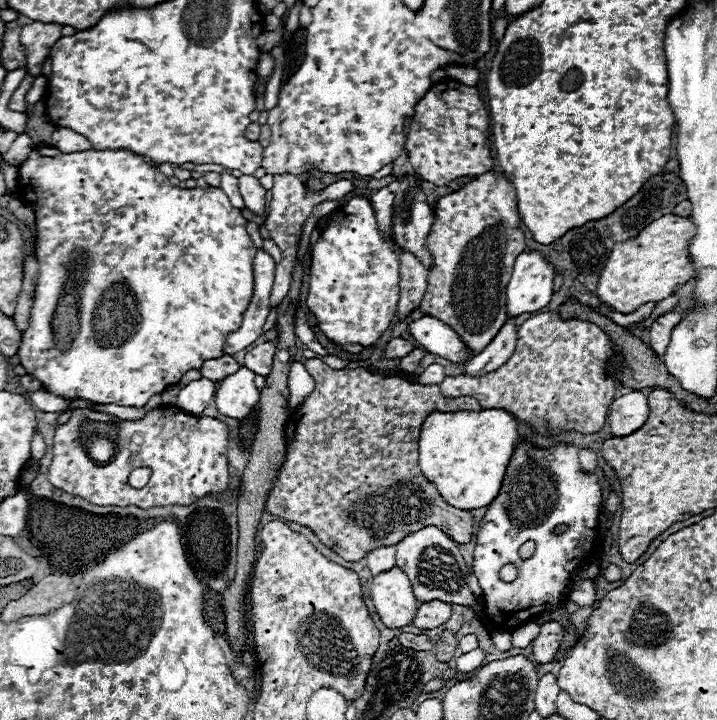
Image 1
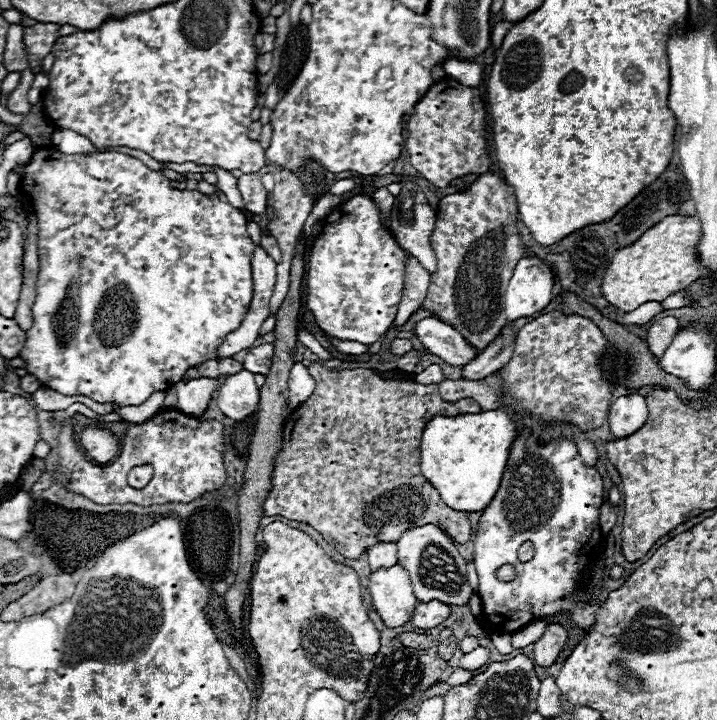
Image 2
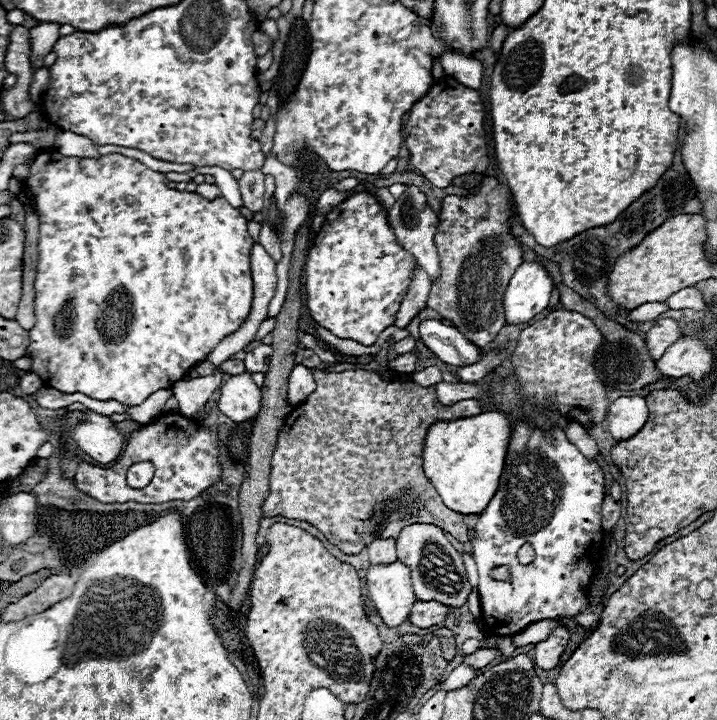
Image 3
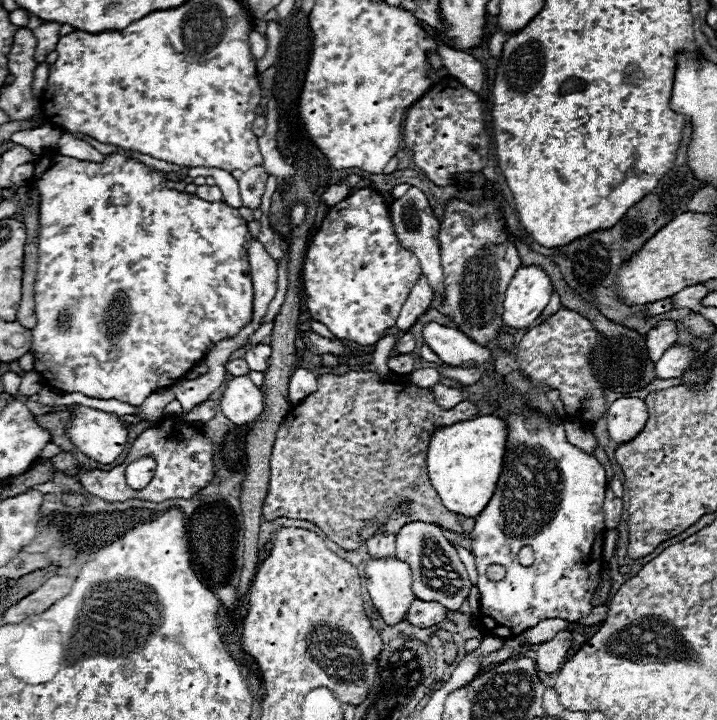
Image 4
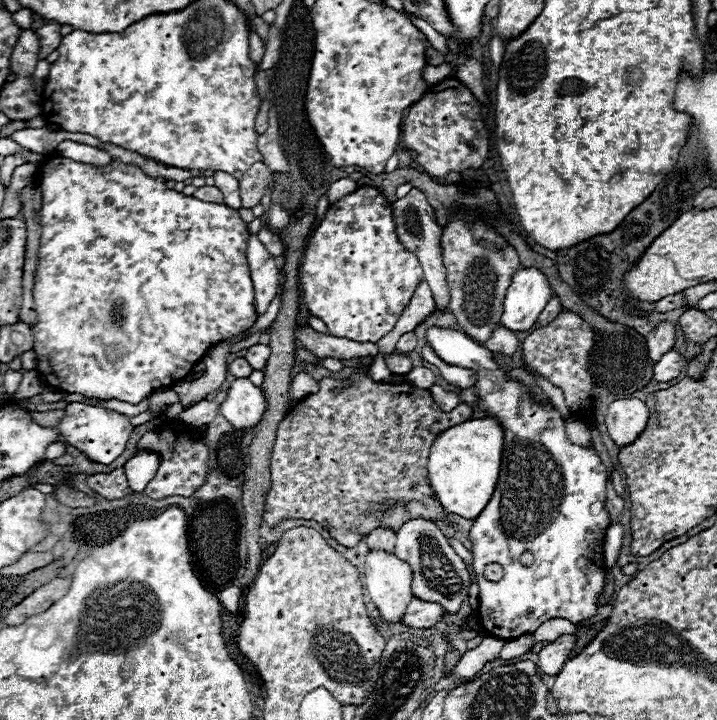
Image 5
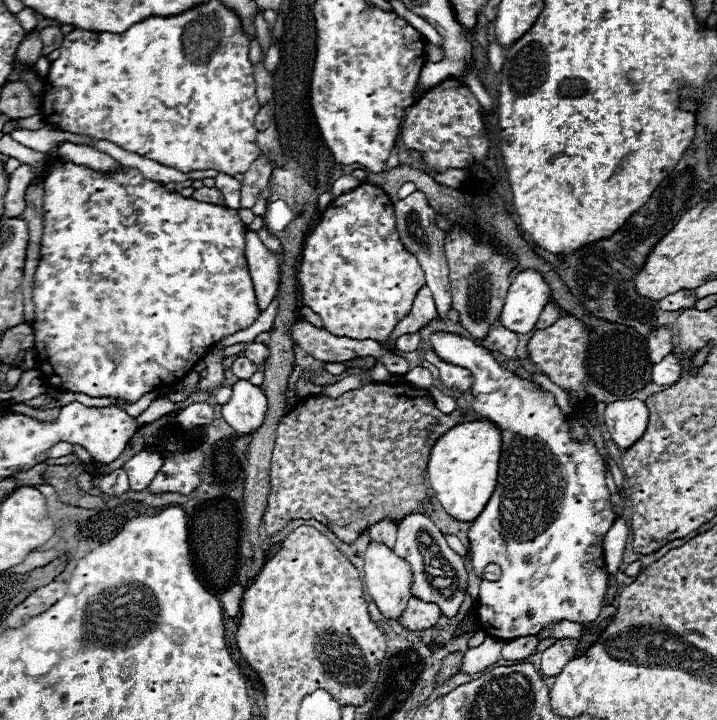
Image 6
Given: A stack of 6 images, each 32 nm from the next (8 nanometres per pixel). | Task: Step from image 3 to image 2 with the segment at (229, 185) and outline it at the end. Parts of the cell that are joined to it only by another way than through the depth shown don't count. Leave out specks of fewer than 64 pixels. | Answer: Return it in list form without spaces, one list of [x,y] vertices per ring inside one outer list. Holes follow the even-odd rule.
[[[214,168],[210,170],[218,176],[218,190],[228,198],[228,202],[236,208],[244,208],[244,202],[242,202],[242,194],[238,190],[238,180],[228,172],[228,170],[222,170],[222,168]]]

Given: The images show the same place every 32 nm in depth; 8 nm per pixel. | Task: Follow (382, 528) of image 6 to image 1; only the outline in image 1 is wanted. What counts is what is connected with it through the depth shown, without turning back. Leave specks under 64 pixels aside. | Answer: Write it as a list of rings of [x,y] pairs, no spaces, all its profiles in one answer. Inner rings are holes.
[[[380,546],[376,550],[372,550],[368,556],[368,568],[370,572],[376,576],[378,572],[390,570],[396,564],[396,548],[394,546]]]

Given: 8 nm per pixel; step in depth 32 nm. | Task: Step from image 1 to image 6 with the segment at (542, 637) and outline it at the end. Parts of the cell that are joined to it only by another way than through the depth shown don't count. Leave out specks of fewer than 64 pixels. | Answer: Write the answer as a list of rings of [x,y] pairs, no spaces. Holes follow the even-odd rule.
[[[562,638],[560,642],[556,642],[554,646],[550,646],[548,650],[542,652],[542,664],[540,664],[540,672],[544,676],[556,676],[560,674],[560,670],[578,654],[578,640],[566,640]]]

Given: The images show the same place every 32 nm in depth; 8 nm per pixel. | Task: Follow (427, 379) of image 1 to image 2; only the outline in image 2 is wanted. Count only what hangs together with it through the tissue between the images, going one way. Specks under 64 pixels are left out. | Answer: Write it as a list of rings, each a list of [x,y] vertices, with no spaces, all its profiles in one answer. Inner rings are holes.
[[[436,364],[428,366],[428,368],[426,368],[424,372],[420,372],[420,374],[414,374],[414,382],[418,382],[418,384],[438,384],[438,382],[442,382],[442,380],[444,380],[442,368],[436,366]]]

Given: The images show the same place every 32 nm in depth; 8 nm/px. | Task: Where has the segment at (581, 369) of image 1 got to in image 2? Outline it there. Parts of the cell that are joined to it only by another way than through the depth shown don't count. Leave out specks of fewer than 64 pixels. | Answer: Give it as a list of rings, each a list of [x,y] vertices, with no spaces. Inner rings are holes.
[[[560,310],[542,314],[526,322],[518,332],[514,354],[500,374],[490,374],[482,380],[444,380],[438,384],[440,398],[444,402],[456,402],[460,398],[476,398],[484,410],[500,408],[504,392],[506,402],[522,414],[532,414],[544,422],[566,422],[588,432],[600,428],[606,422],[606,414],[612,402],[612,386],[602,378],[598,358],[606,350],[606,338],[600,328],[580,316],[564,314]]]

